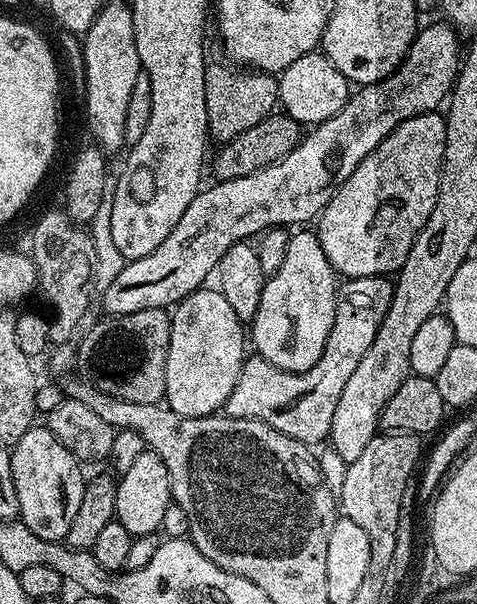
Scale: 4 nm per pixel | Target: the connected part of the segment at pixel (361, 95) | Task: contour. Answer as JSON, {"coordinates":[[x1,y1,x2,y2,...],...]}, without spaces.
{"coordinates":[[443,20,438,21,432,26,425,27,424,30,422,27,416,33,409,52,393,73,379,82,358,87,348,97,341,112,337,112,337,116,329,116,329,120,325,120,320,126,308,129,300,137,297,148,293,148,293,152,289,152,281,160,249,176,237,176,237,180,215,182,208,190,207,187,200,189,193,204,185,208,185,216,177,220,177,228,173,228,173,232,169,232,169,236,165,236,165,240,161,240,161,244,157,244,157,248,149,252,149,256,130,259,109,288,101,293,103,306,107,309,106,313,114,316,141,312,149,308,162,310,174,307,182,298,187,298,192,292,200,289,206,283,203,281,210,274,212,277,216,273,221,256,229,252,234,242,254,239,264,230,295,228,300,224,310,223,307,222,310,218,311,221,318,219,329,204,329,200,339,191,340,184,355,171,357,164,361,164,361,160,365,160,365,156,369,156,369,152,377,148,377,144,381,144,381,140,385,140,385,136,389,136,399,127,400,122,409,120,414,114,438,111,448,101,455,79,459,76,460,35,454,26]]}

